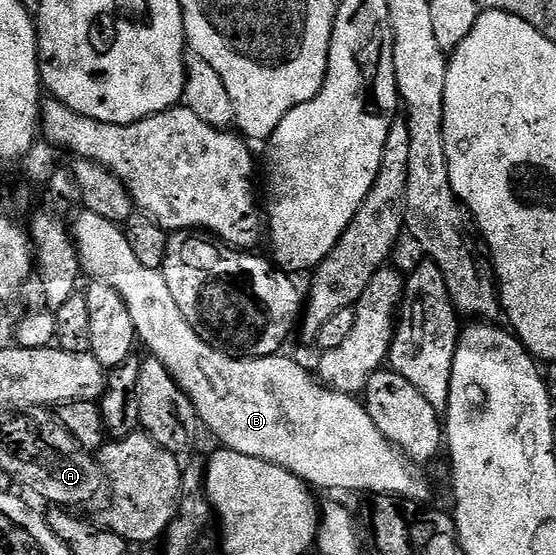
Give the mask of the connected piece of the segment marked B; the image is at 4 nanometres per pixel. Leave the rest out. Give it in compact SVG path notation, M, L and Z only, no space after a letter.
M79 212L79 217L72 221L72 232L74 235L74 246L78 252L78 261L82 264L82 272L90 281L103 281L108 287L112 287L120 295L120 299L124 299L124 303L128 307L128 315L132 315L132 323L138 332L138 341L146 344L146 353L154 357L160 363L164 363L164 367L176 379L176 383L188 395L188 399L194 405L194 410L198 412L198 420L203 426L206 425L214 432L217 443L223 449L231 449L232 451L240 451L240 455L252 455L252 459L264 459L271 461L276 467L284 467L288 471L292 471L292 475L302 478L307 485L318 489L355 489L356 492L370 493L369 495L381 495L383 493L393 493L395 497L409 497L415 503L422 503L427 500L426 497L426 477L422 474L423 466L415 462L413 457L406 456L402 450L397 449L391 441L387 439L380 431L380 427L376 427L376 423L372 423L372 419L368 415L365 404L357 396L349 393L341 393L335 389L331 389L329 385L322 384L321 380L313 372L310 373L298 361L293 361L287 355L275 355L273 357L235 357L229 353L223 353L220 349L208 344L204 339L200 339L200 335L196 335L196 331L192 331L190 324L184 319L184 315L180 315L180 307L176 307L176 299L172 299L172 291L168 291L168 283L164 279L164 275L152 267L144 267L144 263L140 263L140 259L136 259L136 254L132 252L132 243L128 243L125 228L119 222L103 219L101 215L95 213Z

